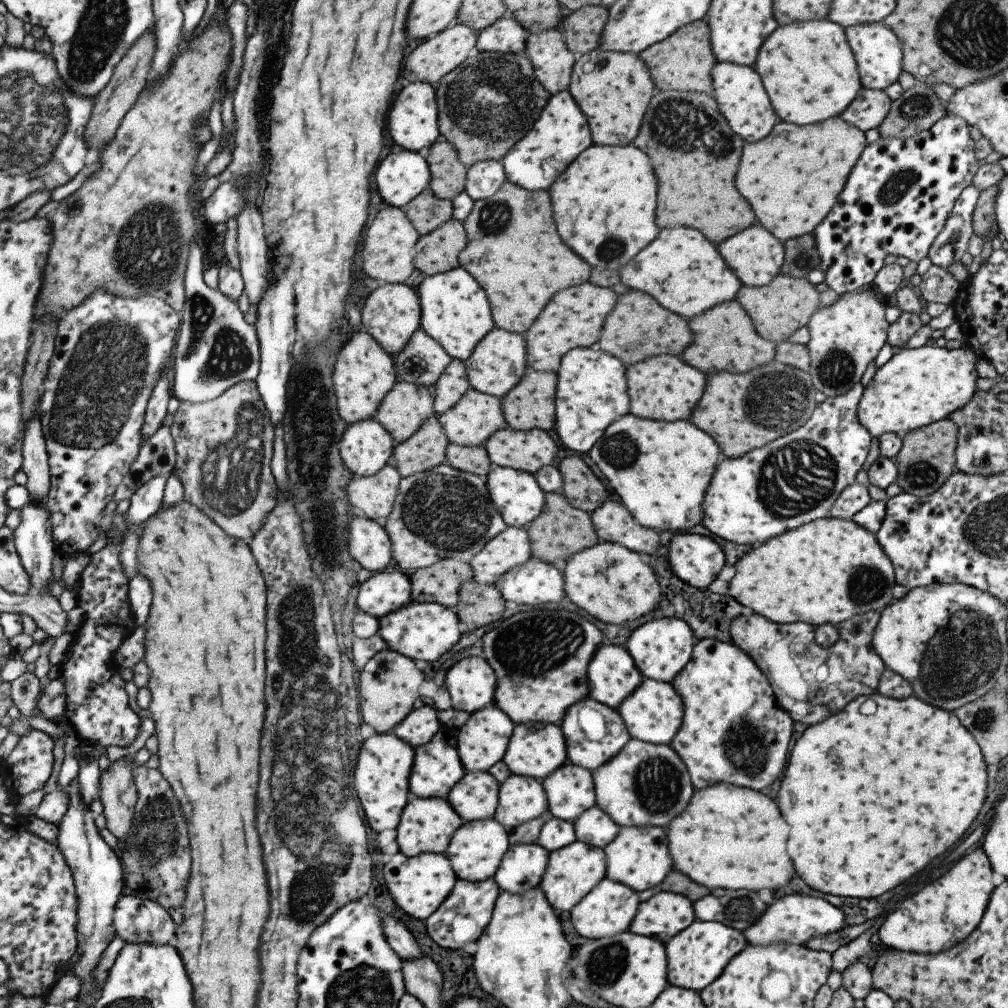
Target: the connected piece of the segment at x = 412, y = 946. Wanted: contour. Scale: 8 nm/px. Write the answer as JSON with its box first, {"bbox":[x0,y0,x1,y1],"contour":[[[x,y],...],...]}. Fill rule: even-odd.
{"bbox":[381,915,423,961],"contour":[[[383,915],[381,926],[387,944],[402,961],[423,955],[415,943],[415,939],[403,923],[394,920],[393,917]]]}

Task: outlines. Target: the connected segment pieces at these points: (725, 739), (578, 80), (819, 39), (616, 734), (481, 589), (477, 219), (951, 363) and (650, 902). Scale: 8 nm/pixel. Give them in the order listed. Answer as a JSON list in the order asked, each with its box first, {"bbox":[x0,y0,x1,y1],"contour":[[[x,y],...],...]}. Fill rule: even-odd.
[{"bbox":[669,639,794,790],"contour":[[[699,639],[692,648],[690,660],[671,679],[670,685],[682,700],[683,716],[669,745],[685,764],[695,790],[723,782],[751,790],[763,790],[781,776],[794,722],[788,712],[776,703],[766,676],[746,652],[727,641]]]},{"bbox":[567,49,655,146],"contour":[[[593,49],[588,53],[575,56],[567,92],[586,118],[591,140],[596,145],[623,146],[631,144],[639,128],[639,120],[646,111],[648,100],[655,92],[646,64],[631,53],[617,51],[601,52]]]},{"bbox":[751,18,861,124],"contour":[[[827,18],[777,25],[761,43],[751,67],[759,75],[778,120],[793,124],[815,124],[825,118],[839,116],[861,88],[856,62],[844,29]]]},{"bbox":[557,696,630,771],"contour":[[[589,696],[579,699],[567,708],[557,725],[566,742],[567,762],[583,767],[588,771],[594,771],[599,768],[600,764],[605,764],[611,760],[630,739],[617,711]]]},{"bbox":[453,579,505,630],"contour":[[[473,579],[459,585],[458,599],[453,609],[456,611],[459,622],[463,622],[467,626],[467,630],[477,630],[480,626],[487,626],[495,620],[501,618],[501,613],[505,608],[505,601],[501,593],[495,588],[495,585],[482,585],[476,583]]]},{"bbox":[458,180,591,336],"contour":[[[506,180],[489,198],[474,201],[461,223],[465,229],[466,243],[458,254],[458,266],[464,268],[484,290],[493,324],[497,328],[523,336],[523,332],[557,290],[583,284],[589,276],[591,268],[579,256],[575,256],[555,232],[547,190],[529,190]]]},{"bbox":[857,345,978,439],"contour":[[[923,345],[914,349],[897,350],[887,362],[876,369],[870,383],[862,390],[862,395],[857,403],[857,420],[873,438],[878,438],[885,433],[893,433],[902,439],[912,430],[947,417],[954,410],[966,405],[977,390],[975,379],[978,374],[974,367],[976,358],[974,351],[969,347],[966,347],[965,350],[960,348],[948,350],[936,345]]]},{"bbox":[628,891,694,944],"contour":[[[659,891],[647,900],[639,902],[637,912],[629,923],[628,931],[636,935],[656,938],[665,944],[671,937],[687,928],[694,919],[692,902],[686,896]]]}]

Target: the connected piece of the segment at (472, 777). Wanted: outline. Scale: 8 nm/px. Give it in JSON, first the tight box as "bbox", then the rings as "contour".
{"bbox":[444,771,498,822],"contour":[[[487,771],[466,772],[444,798],[463,822],[494,815],[498,782]]]}

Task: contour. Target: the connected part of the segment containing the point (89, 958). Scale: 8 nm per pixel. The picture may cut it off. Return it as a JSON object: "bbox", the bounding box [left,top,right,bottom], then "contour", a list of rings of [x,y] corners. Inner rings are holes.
{"bbox":[56,777,126,1006],"contour":[[[79,777],[63,790],[70,796],[71,802],[67,814],[57,826],[59,835],[56,840],[61,852],[66,856],[67,864],[70,864],[74,872],[78,893],[78,954],[80,957],[74,964],[73,974],[82,982],[77,1001],[83,1005],[94,1006],[101,994],[100,982],[95,972],[99,963],[102,962],[102,956],[106,954],[106,950],[117,937],[118,930],[114,925],[115,913],[118,910],[118,902],[124,896],[126,875],[120,854],[103,840],[99,828],[95,826],[95,817],[91,814],[91,808],[82,797]]]}

